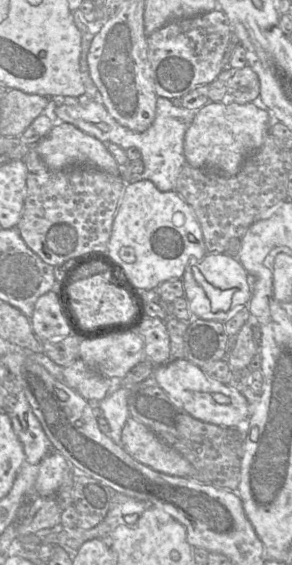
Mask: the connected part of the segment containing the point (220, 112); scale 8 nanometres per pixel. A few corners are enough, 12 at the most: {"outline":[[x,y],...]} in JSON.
{"outline":[[209,101],[186,164],[234,176],[273,121],[253,102]]}

